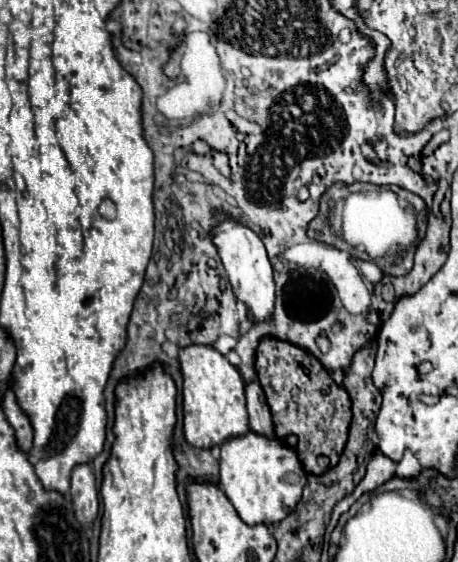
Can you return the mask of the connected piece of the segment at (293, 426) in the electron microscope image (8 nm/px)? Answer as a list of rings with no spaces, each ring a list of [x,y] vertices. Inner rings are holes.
[[[265,336],[261,338],[255,356],[255,372],[273,414],[275,434],[279,438],[297,436],[297,454],[303,468],[311,474],[323,474],[339,462],[347,442],[351,424],[349,394],[327,374],[323,364],[301,346],[283,342],[275,336]]]

